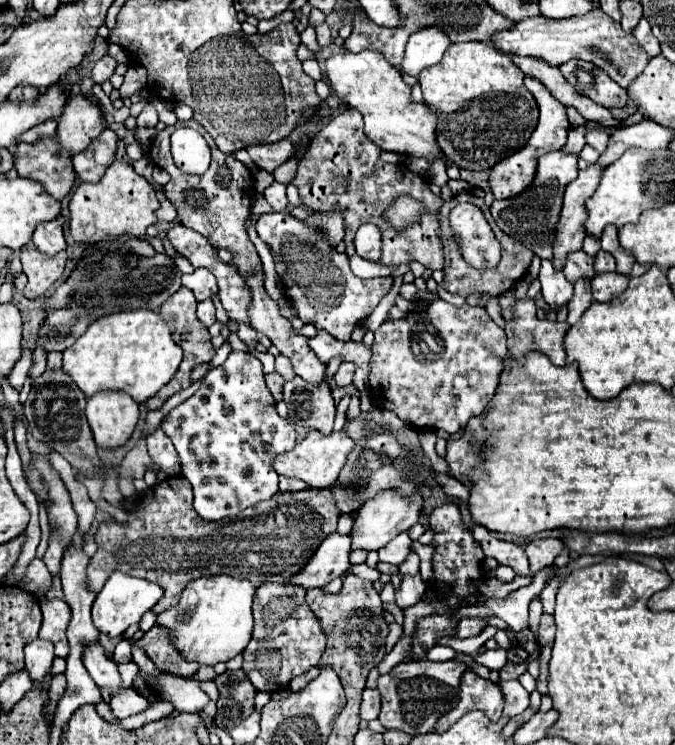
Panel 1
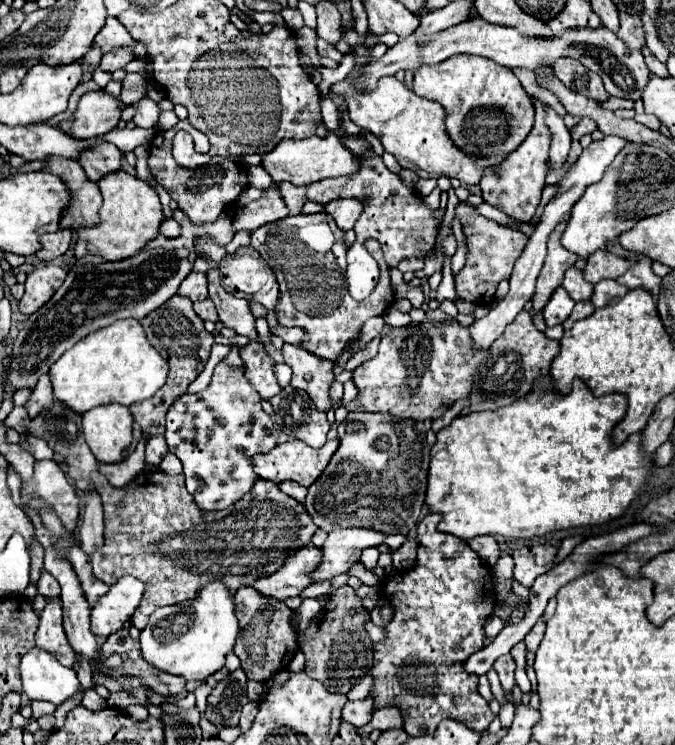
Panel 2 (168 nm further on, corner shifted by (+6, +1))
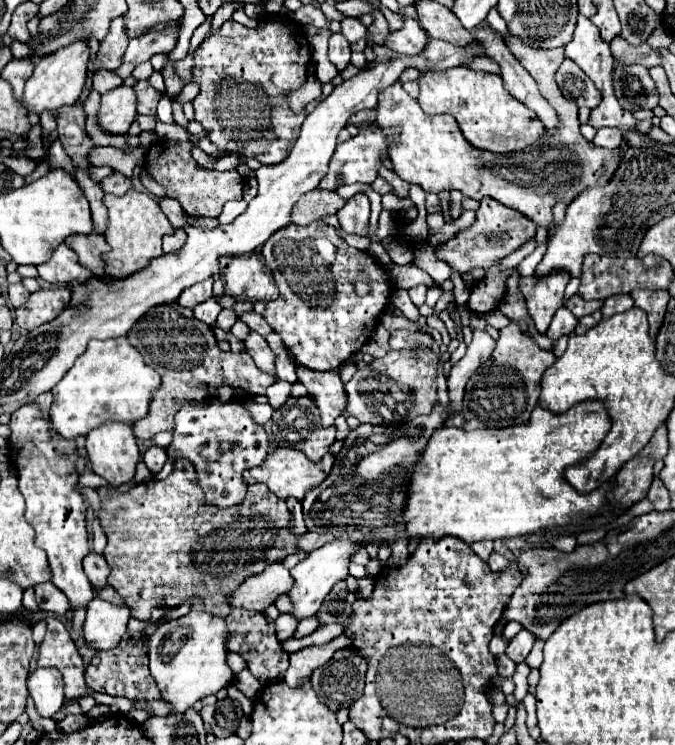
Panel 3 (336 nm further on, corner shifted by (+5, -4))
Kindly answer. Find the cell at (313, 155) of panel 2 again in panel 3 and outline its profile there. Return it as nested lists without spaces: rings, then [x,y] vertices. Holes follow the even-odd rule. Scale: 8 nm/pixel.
[[[376,127],[360,129],[356,137],[352,137],[346,143],[340,143],[332,155],[330,167],[326,177],[320,181],[320,189],[338,189],[340,185],[352,185],[352,183],[366,183],[370,185],[378,177],[378,169],[382,165],[380,155],[388,149],[388,137],[392,137],[392,131],[382,131]]]

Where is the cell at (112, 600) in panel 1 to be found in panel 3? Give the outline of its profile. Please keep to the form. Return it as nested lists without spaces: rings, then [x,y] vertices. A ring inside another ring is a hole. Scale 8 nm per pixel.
[[[94,597],[88,605],[86,623],[84,623],[84,641],[92,649],[114,649],[122,635],[132,611],[128,605],[112,605]]]

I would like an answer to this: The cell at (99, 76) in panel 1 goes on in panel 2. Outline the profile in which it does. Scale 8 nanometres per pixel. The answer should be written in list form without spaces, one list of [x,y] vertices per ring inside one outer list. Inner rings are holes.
[[[119,48],[119,50],[111,50],[101,58],[99,68],[107,70],[107,72],[115,72],[117,68],[123,68],[127,62],[131,62],[135,58],[135,54],[129,48]]]

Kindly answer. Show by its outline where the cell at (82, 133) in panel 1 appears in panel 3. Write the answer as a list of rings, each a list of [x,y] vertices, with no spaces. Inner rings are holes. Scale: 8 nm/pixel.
[[[118,87],[102,95],[96,121],[106,133],[124,135],[136,115],[136,95],[132,87]]]

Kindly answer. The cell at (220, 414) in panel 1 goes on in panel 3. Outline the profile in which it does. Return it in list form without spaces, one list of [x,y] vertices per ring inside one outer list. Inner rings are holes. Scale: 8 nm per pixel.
[[[212,397],[212,401],[190,401],[188,405],[184,405],[184,409],[180,409],[180,413],[176,413],[174,417],[174,433],[172,433],[172,443],[168,445],[168,457],[172,461],[178,459],[188,459],[194,469],[196,469],[196,485],[200,485],[200,489],[206,495],[206,503],[218,509],[226,509],[232,505],[240,505],[240,501],[244,501],[244,493],[248,489],[248,483],[244,481],[242,473],[254,465],[264,463],[264,459],[268,457],[268,433],[262,425],[258,425],[252,419],[252,413],[248,411],[246,403],[240,399],[234,401],[220,401],[216,397]]]

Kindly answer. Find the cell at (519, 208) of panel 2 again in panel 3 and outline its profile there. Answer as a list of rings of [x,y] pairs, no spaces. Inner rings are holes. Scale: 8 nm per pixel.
[[[484,197],[484,201],[480,201],[480,209],[476,211],[476,223],[470,229],[460,231],[454,239],[440,245],[436,249],[436,255],[442,261],[446,261],[450,267],[458,269],[460,273],[466,273],[474,267],[488,269],[496,261],[504,259],[512,251],[516,251],[522,243],[532,239],[534,233],[536,233],[536,223],[532,219],[524,217],[516,209],[508,209],[506,205],[494,201],[492,197]]]

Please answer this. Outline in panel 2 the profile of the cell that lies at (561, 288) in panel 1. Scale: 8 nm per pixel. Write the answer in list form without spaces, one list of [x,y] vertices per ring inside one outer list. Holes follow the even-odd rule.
[[[557,288],[557,290],[553,292],[553,296],[551,296],[551,300],[547,302],[545,310],[543,310],[545,324],[547,324],[547,326],[563,324],[563,322],[569,318],[573,306],[575,306],[575,302],[567,296],[565,288]]]

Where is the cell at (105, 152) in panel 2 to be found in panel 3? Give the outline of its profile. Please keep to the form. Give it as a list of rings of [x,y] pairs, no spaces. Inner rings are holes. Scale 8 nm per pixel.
[[[112,171],[108,177],[104,177],[104,179],[100,181],[100,187],[102,187],[106,193],[124,195],[124,193],[132,187],[132,183],[130,183],[130,179],[128,179],[128,177],[120,175],[118,171]]]

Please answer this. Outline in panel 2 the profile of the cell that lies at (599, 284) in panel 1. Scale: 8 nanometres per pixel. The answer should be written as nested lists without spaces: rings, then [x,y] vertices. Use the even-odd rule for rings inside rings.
[[[601,280],[599,284],[595,284],[595,292],[593,292],[593,306],[595,308],[605,308],[607,304],[623,298],[629,290],[623,284],[617,284],[615,280]]]

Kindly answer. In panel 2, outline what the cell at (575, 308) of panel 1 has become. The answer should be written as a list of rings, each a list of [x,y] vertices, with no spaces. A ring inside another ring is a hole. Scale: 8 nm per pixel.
[[[577,302],[575,304],[575,308],[573,308],[573,312],[571,312],[571,318],[563,324],[565,326],[565,330],[569,330],[577,320],[583,320],[583,318],[587,318],[587,316],[591,316],[593,314],[593,306],[589,304],[589,302]]]

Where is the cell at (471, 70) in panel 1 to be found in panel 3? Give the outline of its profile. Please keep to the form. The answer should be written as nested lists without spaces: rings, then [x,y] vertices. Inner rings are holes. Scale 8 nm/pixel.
[[[456,67],[442,73],[424,73],[418,79],[418,103],[424,113],[454,115],[464,139],[476,149],[492,153],[512,153],[532,145],[544,133],[544,125],[538,121],[536,113],[532,113],[522,101],[514,99],[502,83],[504,81],[500,75],[472,71],[470,67]]]

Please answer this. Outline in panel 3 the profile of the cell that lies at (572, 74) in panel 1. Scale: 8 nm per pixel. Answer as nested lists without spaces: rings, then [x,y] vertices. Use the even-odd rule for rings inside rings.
[[[566,59],[558,67],[558,71],[556,71],[556,83],[558,83],[562,95],[568,101],[576,103],[578,107],[590,107],[590,109],[594,109],[602,101],[600,91],[596,89],[592,79],[572,59]]]

